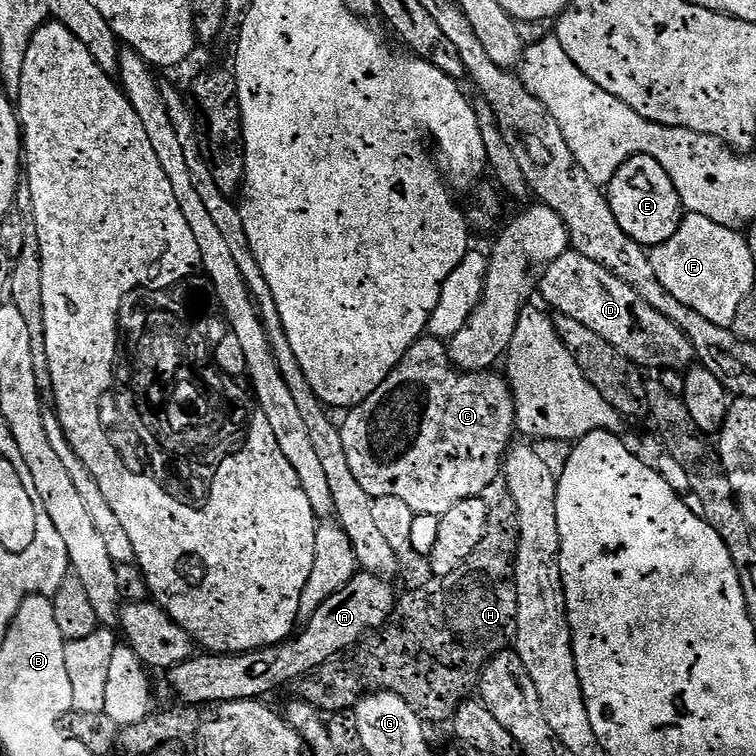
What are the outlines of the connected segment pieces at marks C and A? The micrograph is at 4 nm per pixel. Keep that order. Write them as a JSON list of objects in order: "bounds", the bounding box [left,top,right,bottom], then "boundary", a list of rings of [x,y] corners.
[{"bounds":[339,335,516,517],"boundary":[[[429,335],[417,340],[414,346],[410,346],[408,353],[400,359],[400,365],[388,375],[386,382],[382,382],[382,386],[378,386],[378,390],[374,390],[370,398],[366,398],[351,409],[345,415],[348,417],[345,418],[344,424],[342,420],[339,425],[342,446],[346,446],[346,458],[350,461],[350,471],[354,473],[354,478],[358,478],[358,486],[362,486],[362,490],[366,490],[366,494],[370,494],[373,498],[399,498],[401,502],[406,502],[406,506],[410,506],[410,510],[418,516],[430,514],[440,517],[446,514],[446,510],[458,506],[458,502],[466,502],[466,498],[484,496],[487,488],[495,480],[501,479],[504,458],[508,454],[509,447],[513,443],[512,436],[514,437],[516,432],[516,403],[512,397],[512,390],[508,386],[507,379],[503,375],[495,376],[496,374],[492,370],[461,372],[448,359],[445,341]]]},{"bounds":[167,570,398,706],"boundary":[[[363,570],[357,571],[356,576],[350,582],[346,582],[346,586],[342,586],[342,590],[338,590],[338,594],[330,594],[330,598],[326,598],[326,602],[322,602],[322,606],[318,606],[318,610],[314,610],[311,618],[303,621],[302,627],[291,638],[280,644],[275,644],[269,648],[259,648],[253,652],[193,655],[192,659],[174,666],[167,673],[168,680],[172,683],[177,698],[185,700],[188,704],[215,706],[217,704],[229,704],[232,700],[268,698],[264,696],[270,695],[275,688],[299,681],[300,677],[305,676],[306,673],[313,672],[315,668],[330,662],[340,653],[347,652],[365,636],[383,628],[392,619],[398,599],[397,593],[392,593],[392,588],[388,584],[391,583],[385,577],[375,576]]]}]

